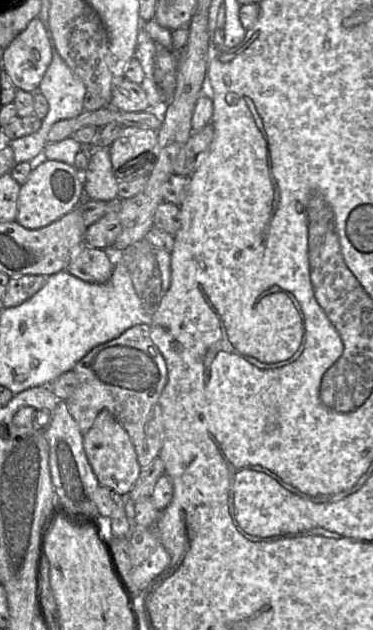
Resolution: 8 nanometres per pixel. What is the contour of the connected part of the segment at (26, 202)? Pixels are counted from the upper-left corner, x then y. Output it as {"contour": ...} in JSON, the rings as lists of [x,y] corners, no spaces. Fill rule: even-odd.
{"contour":[[[39,159],[26,182],[21,185],[16,221],[27,229],[39,229],[69,213],[83,199],[86,198],[81,172],[61,161]]]}

